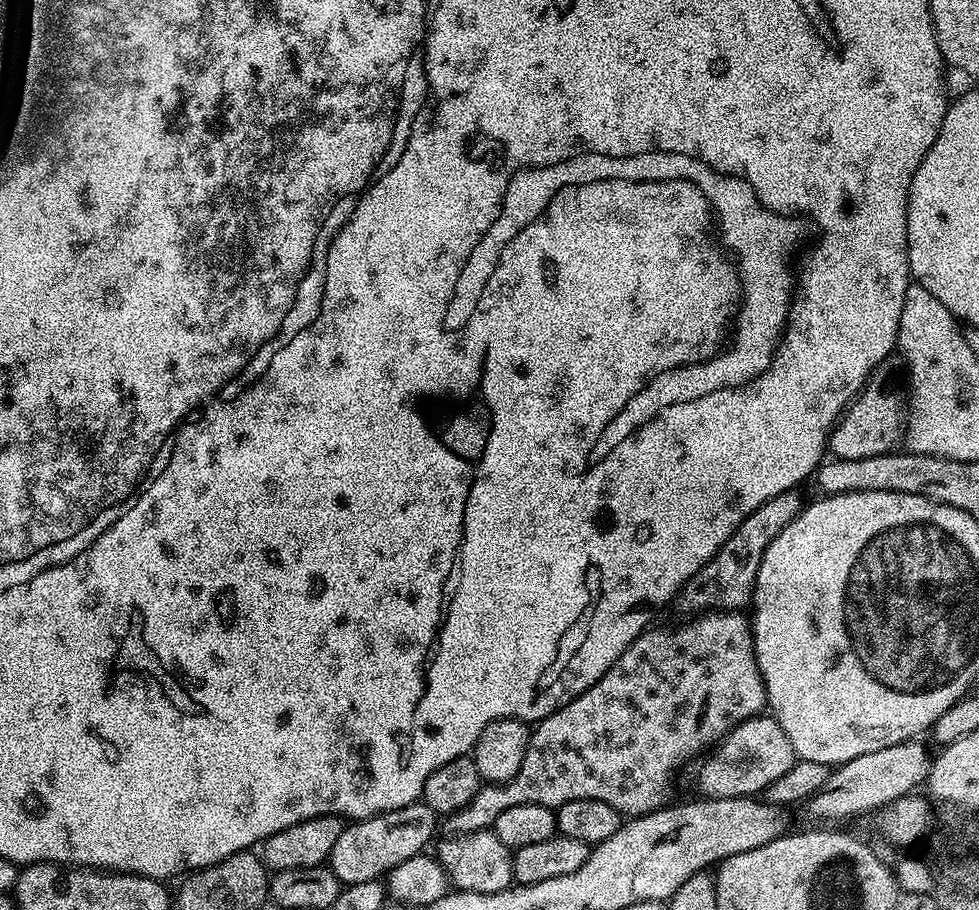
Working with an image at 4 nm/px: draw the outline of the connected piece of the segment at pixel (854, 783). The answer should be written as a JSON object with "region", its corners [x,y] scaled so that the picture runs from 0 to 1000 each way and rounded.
{"region":[[[937,811],[904,820],[890,829],[876,829],[868,837],[851,843],[842,863],[823,881],[823,889],[834,901],[866,901],[886,892],[901,890],[922,875],[931,875],[945,860],[952,844],[953,827],[948,827],[943,812]]]}

